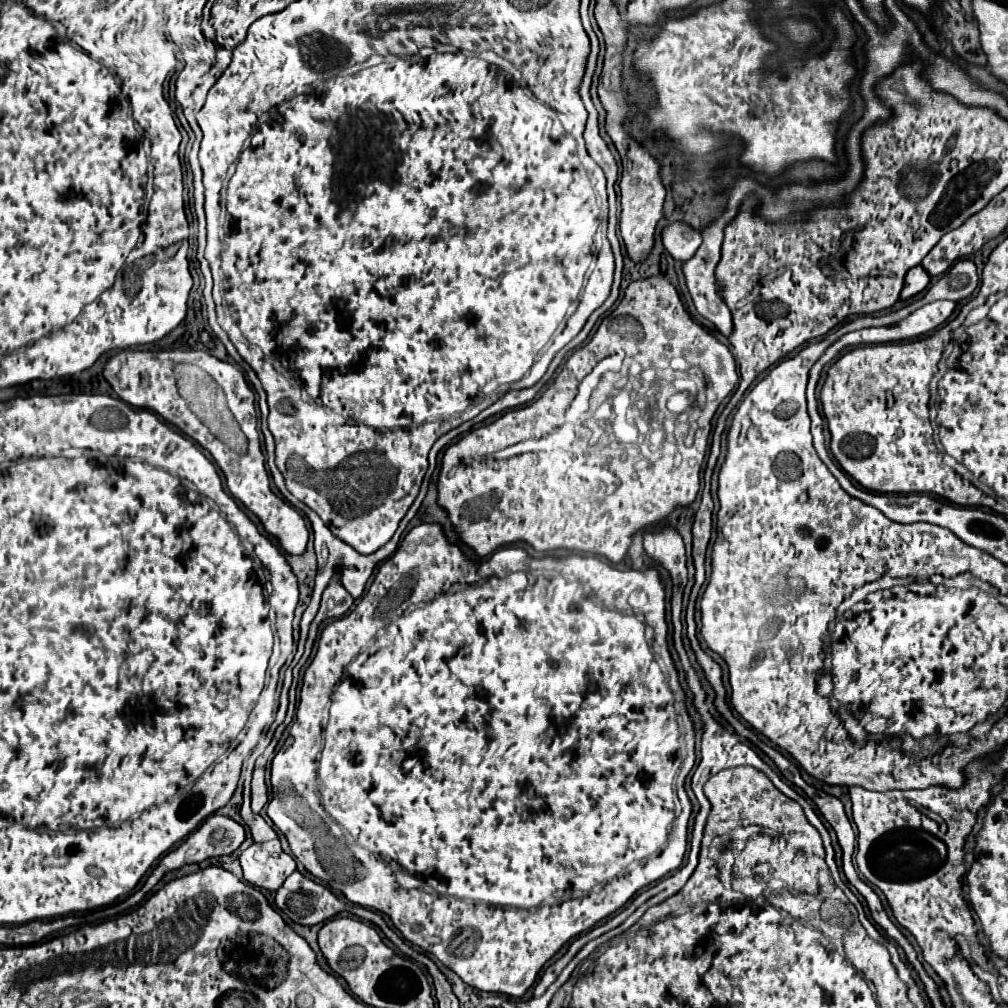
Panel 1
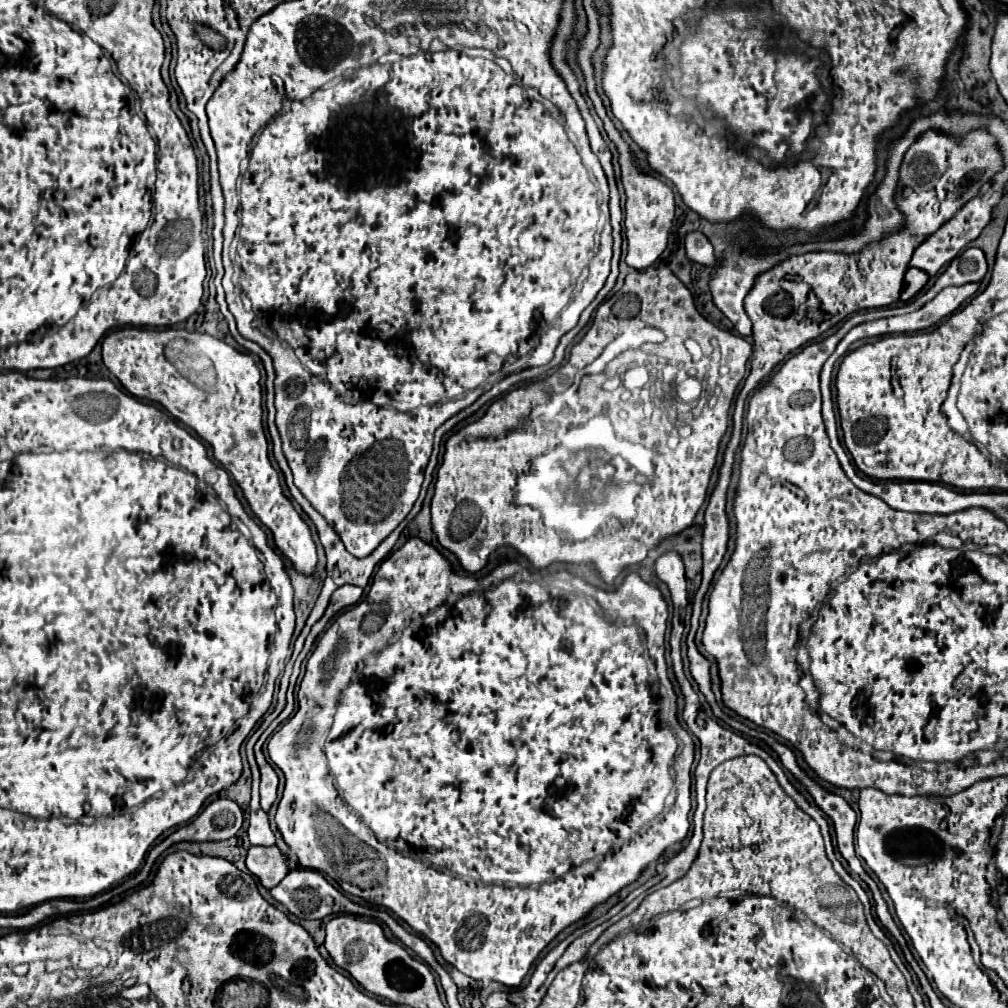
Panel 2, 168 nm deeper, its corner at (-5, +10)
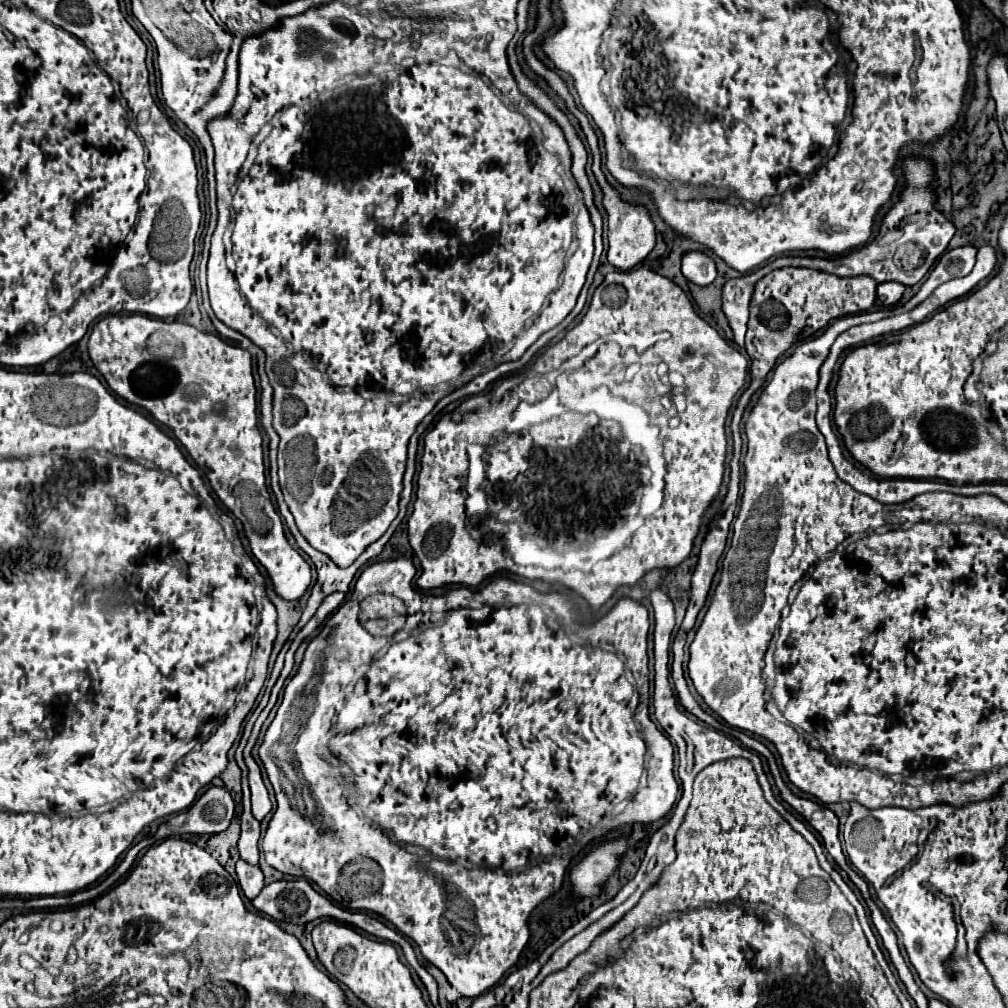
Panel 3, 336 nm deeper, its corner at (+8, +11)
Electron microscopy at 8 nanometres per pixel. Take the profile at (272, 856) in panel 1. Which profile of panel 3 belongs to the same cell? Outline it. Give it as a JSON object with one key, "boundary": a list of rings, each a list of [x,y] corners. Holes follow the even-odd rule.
{"boundary":[[[237,863],[237,879],[241,891],[247,899],[255,899],[263,889],[263,873],[259,867],[251,867],[249,863]]]}

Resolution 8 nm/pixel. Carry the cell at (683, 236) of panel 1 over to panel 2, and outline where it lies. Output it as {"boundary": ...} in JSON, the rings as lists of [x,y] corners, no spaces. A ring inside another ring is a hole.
{"boundary":[[[698,230],[688,232],[684,242],[686,242],[686,254],[692,262],[698,262],[698,264],[704,264],[704,266],[714,266],[716,264],[714,248],[702,232],[698,232]]]}

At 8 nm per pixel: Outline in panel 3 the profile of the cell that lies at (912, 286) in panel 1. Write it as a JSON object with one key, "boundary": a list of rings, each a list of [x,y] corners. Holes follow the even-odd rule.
{"boundary":[[[887,281],[887,283],[879,283],[877,285],[877,301],[883,305],[883,307],[891,307],[895,305],[901,295],[903,295],[905,287],[901,283],[895,283],[895,281]]]}

